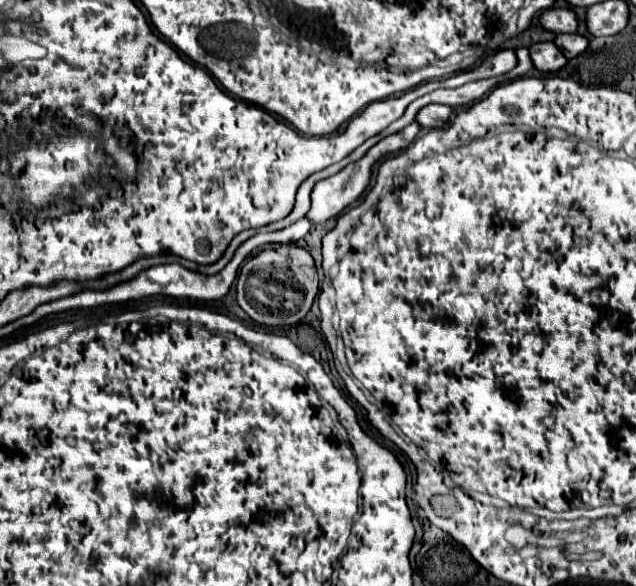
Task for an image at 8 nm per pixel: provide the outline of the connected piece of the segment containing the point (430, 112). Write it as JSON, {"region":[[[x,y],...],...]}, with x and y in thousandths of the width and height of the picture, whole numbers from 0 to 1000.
{"region":[[[675,177],[675,181],[668,181],[668,184],[659,188],[656,208],[665,218],[697,218],[712,195],[715,195],[715,188],[709,181],[700,181],[700,177]]]}

